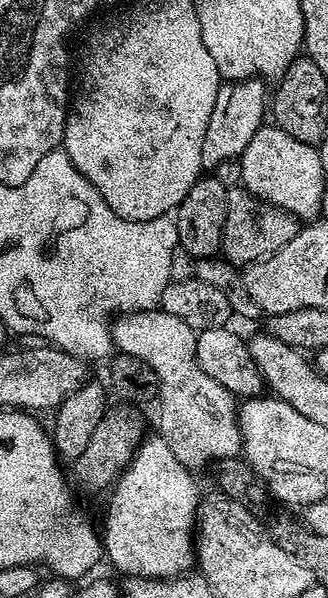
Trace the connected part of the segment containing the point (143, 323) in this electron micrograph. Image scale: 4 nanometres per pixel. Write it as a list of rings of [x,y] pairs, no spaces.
[[[161,310],[149,312],[131,312],[122,314],[113,321],[112,335],[115,349],[123,356],[144,358],[152,370],[156,370],[158,379],[158,428],[157,435],[168,442],[168,450],[176,454],[178,461],[191,470],[204,469],[211,462],[229,456],[237,457],[242,451],[242,431],[238,428],[239,401],[227,388],[220,386],[216,378],[204,374],[196,360],[196,333],[188,326],[188,322],[180,322],[172,314]]]

